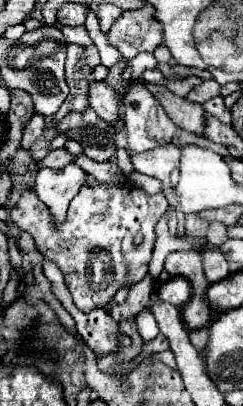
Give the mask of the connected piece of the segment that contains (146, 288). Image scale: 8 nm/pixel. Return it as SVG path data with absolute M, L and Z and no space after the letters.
M148 273L142 281L135 284L127 299L122 304L114 304L111 308L110 315L117 322L134 318L140 311L147 308L150 303L150 294L152 292L154 281Z

